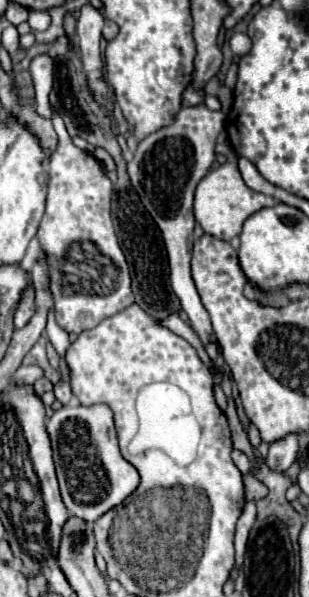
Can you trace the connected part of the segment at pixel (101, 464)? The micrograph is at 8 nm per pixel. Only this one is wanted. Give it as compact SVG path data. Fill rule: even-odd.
M62 406L46 422L46 428L52 440L60 494L70 514L92 524L138 488L138 470L118 450L114 418L108 406Z

